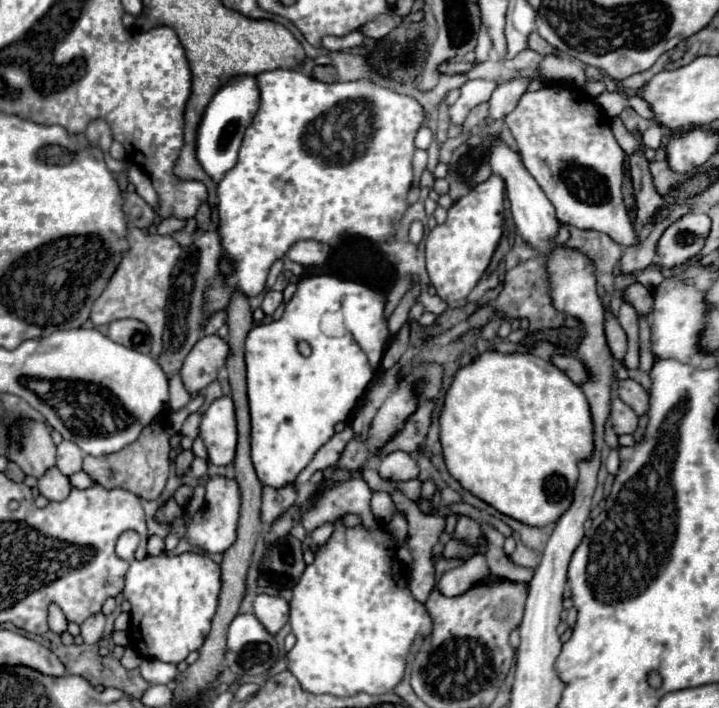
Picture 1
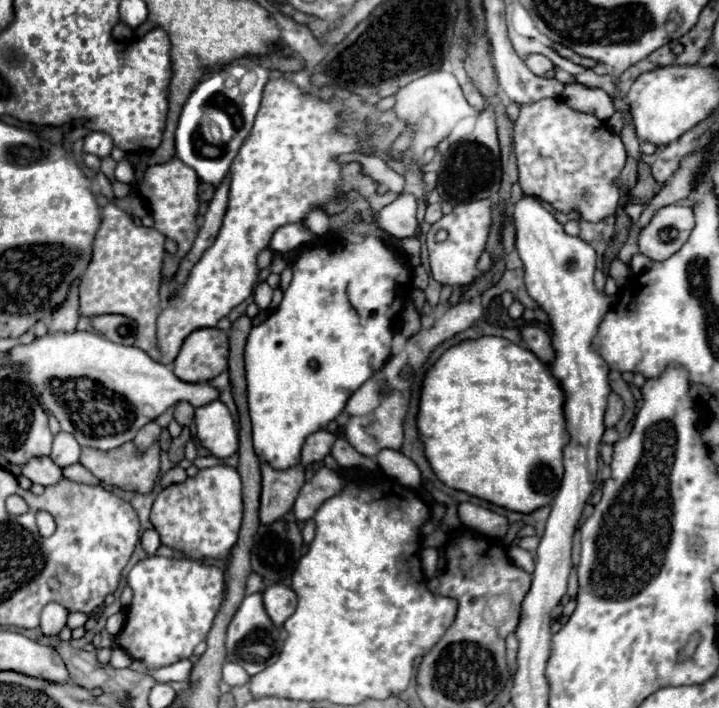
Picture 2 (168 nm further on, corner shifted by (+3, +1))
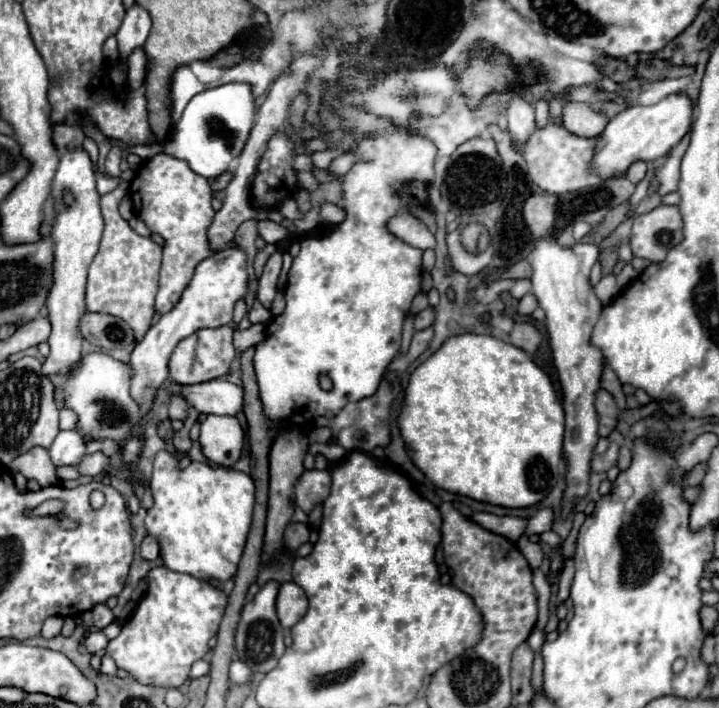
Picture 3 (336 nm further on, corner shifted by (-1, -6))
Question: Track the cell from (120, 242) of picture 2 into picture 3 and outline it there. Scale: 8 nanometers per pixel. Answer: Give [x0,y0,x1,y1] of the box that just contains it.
[87,181,161,341]

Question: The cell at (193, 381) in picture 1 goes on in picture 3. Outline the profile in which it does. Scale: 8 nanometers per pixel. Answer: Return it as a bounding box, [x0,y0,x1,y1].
[169,325,237,385]

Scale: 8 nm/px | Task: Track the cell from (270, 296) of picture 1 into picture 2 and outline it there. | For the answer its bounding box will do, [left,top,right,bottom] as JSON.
[253,282,273,308]

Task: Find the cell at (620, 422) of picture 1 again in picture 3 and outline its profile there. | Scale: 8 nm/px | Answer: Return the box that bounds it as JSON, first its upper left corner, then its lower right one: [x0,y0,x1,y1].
[595,389,617,437]

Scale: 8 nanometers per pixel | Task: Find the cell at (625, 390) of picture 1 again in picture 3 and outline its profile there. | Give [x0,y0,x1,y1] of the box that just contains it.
[601,367,625,411]

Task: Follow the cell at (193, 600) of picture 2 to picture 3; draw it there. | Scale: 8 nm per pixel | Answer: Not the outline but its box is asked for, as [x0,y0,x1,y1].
[105,567,227,687]

